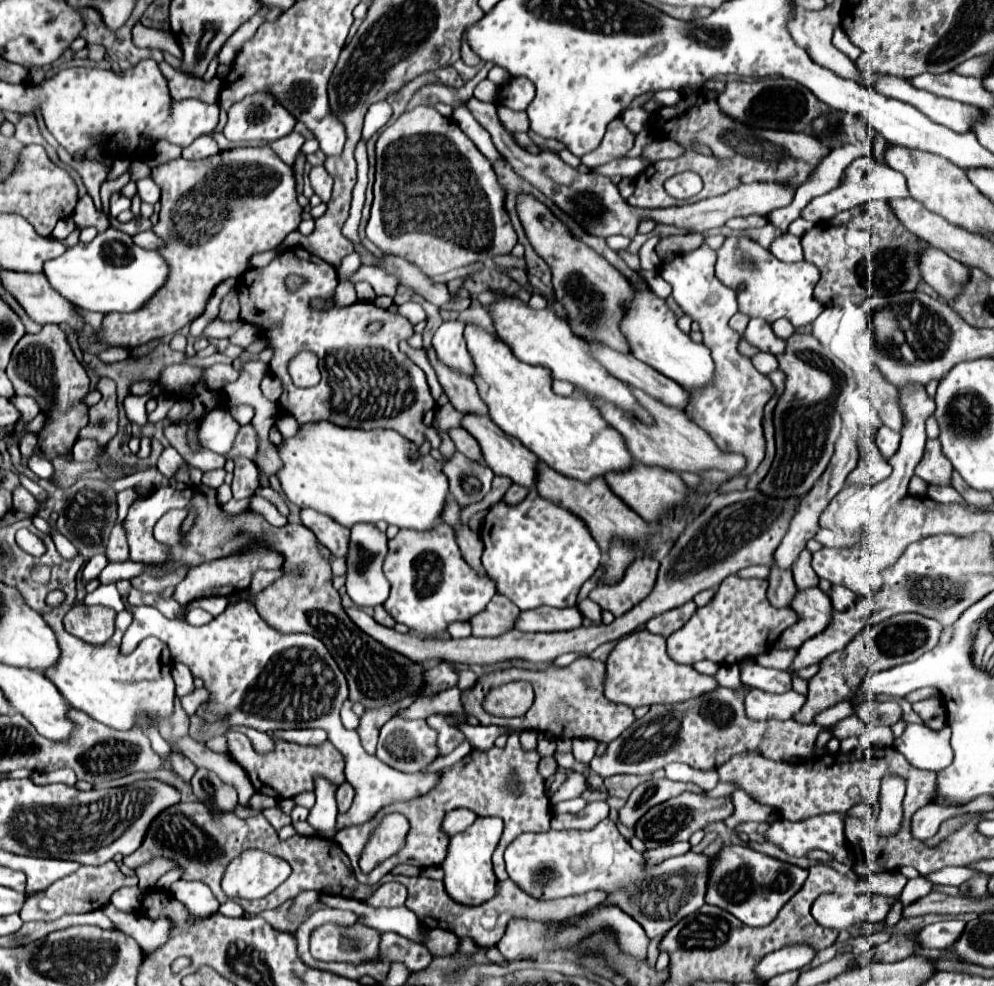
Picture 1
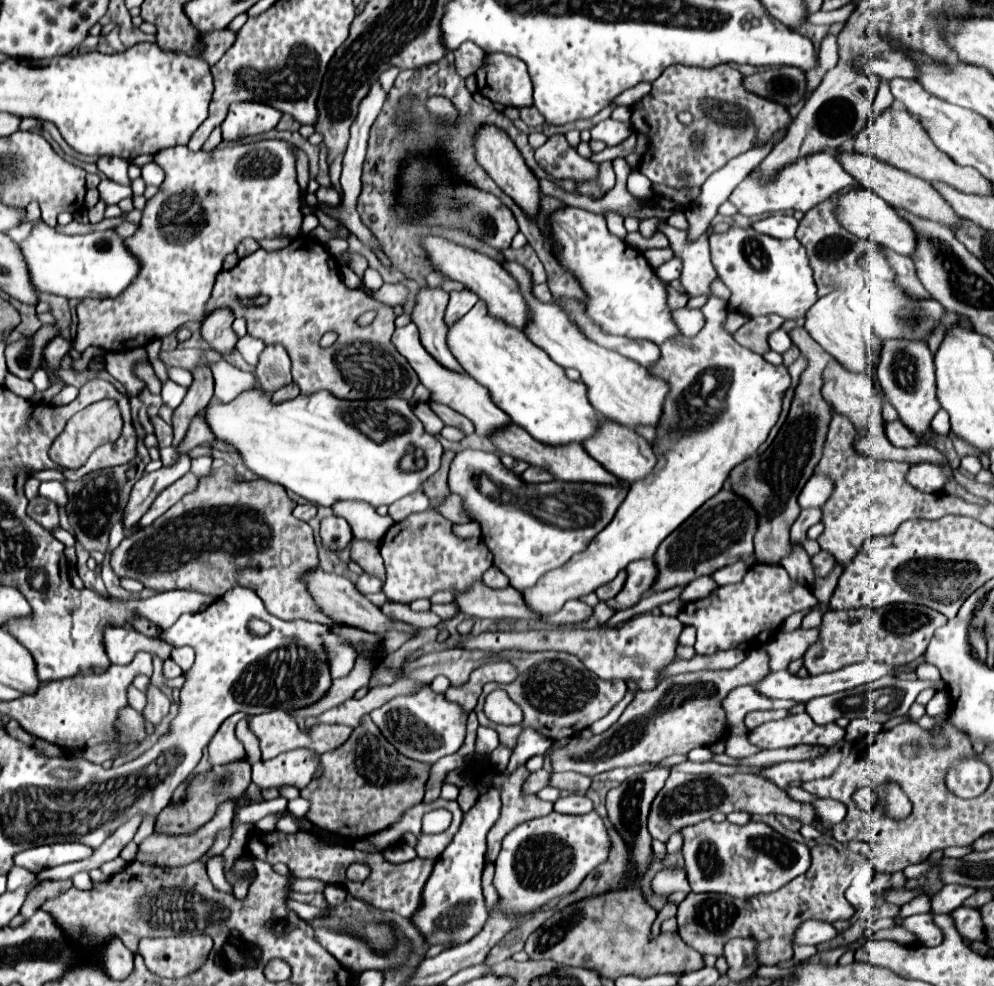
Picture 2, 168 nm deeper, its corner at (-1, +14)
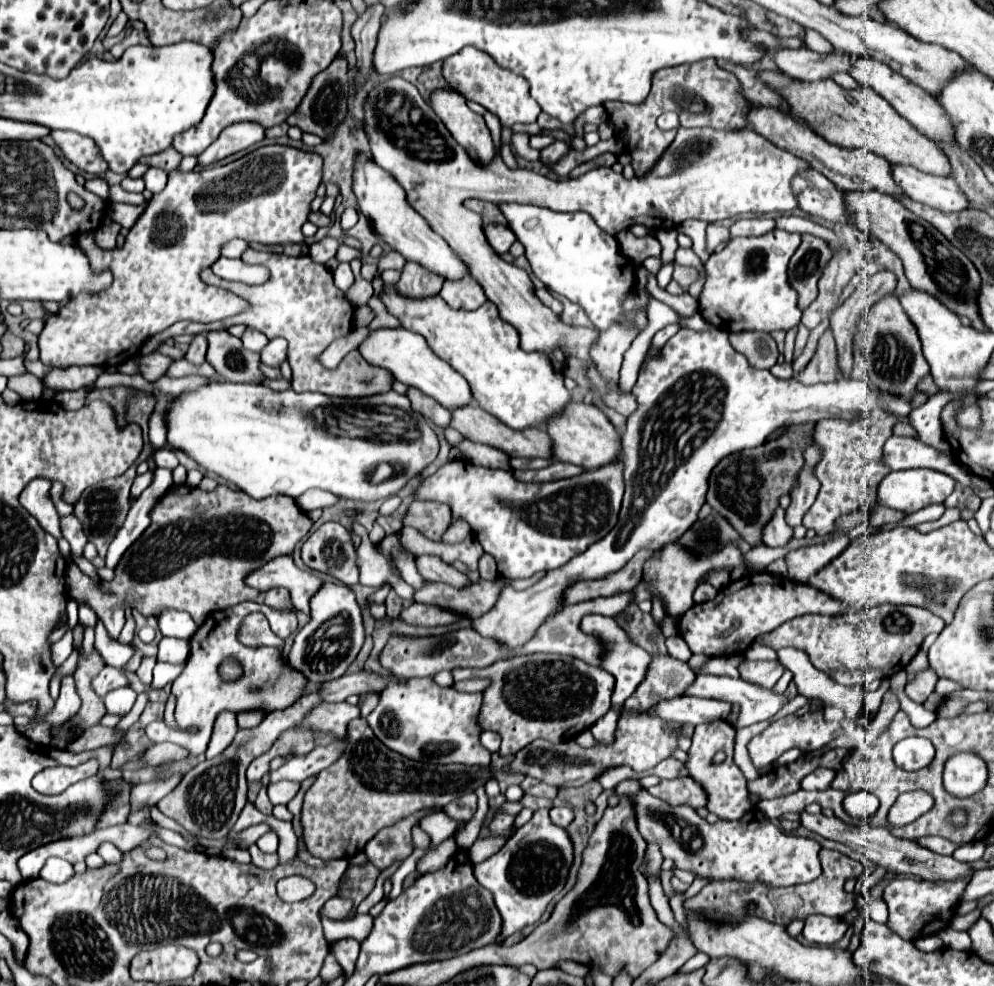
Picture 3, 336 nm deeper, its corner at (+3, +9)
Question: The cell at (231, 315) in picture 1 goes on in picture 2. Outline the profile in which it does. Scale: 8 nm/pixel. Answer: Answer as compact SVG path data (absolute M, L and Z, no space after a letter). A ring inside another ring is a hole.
M220 308L214 314L210 314L200 326L202 338L210 344L214 352L220 352L222 358L232 354L238 342L238 336L232 330L232 322L234 322L232 312L226 308Z

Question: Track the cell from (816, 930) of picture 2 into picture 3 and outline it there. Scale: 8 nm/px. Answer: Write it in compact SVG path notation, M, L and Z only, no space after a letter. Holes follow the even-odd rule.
M812 915L806 919L802 937L812 945L834 945L844 937L846 929L848 929L848 925L844 919Z

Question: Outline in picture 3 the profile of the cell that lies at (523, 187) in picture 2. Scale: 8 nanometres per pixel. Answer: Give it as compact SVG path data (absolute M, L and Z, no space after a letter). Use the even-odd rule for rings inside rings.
M436 91L432 93L430 105L436 111L436 115L444 121L452 137L478 163L488 165L498 155L498 149L492 141L490 129L484 123L484 117L470 111L466 105L466 99L460 93Z

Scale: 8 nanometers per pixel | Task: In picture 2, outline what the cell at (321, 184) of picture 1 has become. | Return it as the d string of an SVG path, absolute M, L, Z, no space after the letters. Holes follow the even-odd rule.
M330 186L330 188L320 188L318 192L316 192L316 198L320 200L320 202L324 202L324 204L328 204L328 206L336 206L338 202L340 202L340 196L338 196L338 192Z

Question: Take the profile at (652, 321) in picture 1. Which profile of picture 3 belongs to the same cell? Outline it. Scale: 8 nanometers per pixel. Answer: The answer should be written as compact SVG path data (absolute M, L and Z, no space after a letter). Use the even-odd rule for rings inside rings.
M504 203L500 205L510 229L526 249L534 275L552 291L578 303L596 331L606 331L612 323L630 323L640 331L646 329L646 309L624 311L622 303L634 295L634 263L620 253L616 237L604 233L588 213L556 213L534 205Z

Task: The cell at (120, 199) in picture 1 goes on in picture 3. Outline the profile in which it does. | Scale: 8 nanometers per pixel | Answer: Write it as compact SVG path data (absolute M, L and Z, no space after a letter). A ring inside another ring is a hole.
M50 131L50 137L62 149L64 157L78 169L90 175L102 175L108 171L108 163L102 157L96 157L96 145L92 145L92 139L68 131Z

